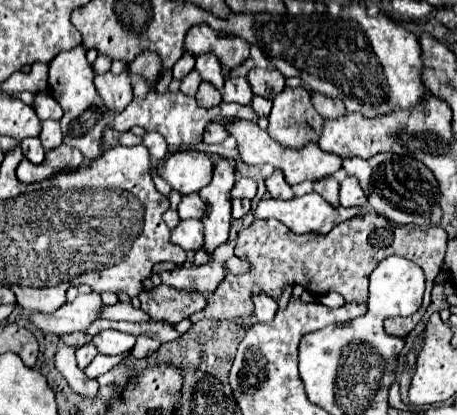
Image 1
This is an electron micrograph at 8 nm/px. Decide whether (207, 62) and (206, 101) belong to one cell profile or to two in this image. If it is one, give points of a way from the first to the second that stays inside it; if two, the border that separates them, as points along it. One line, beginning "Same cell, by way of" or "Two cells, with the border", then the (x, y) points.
Two cells, with the border (202, 81), (207, 81), (207, 83), (211, 83), (211, 85), (214, 85), (220, 92), (222, 92)

